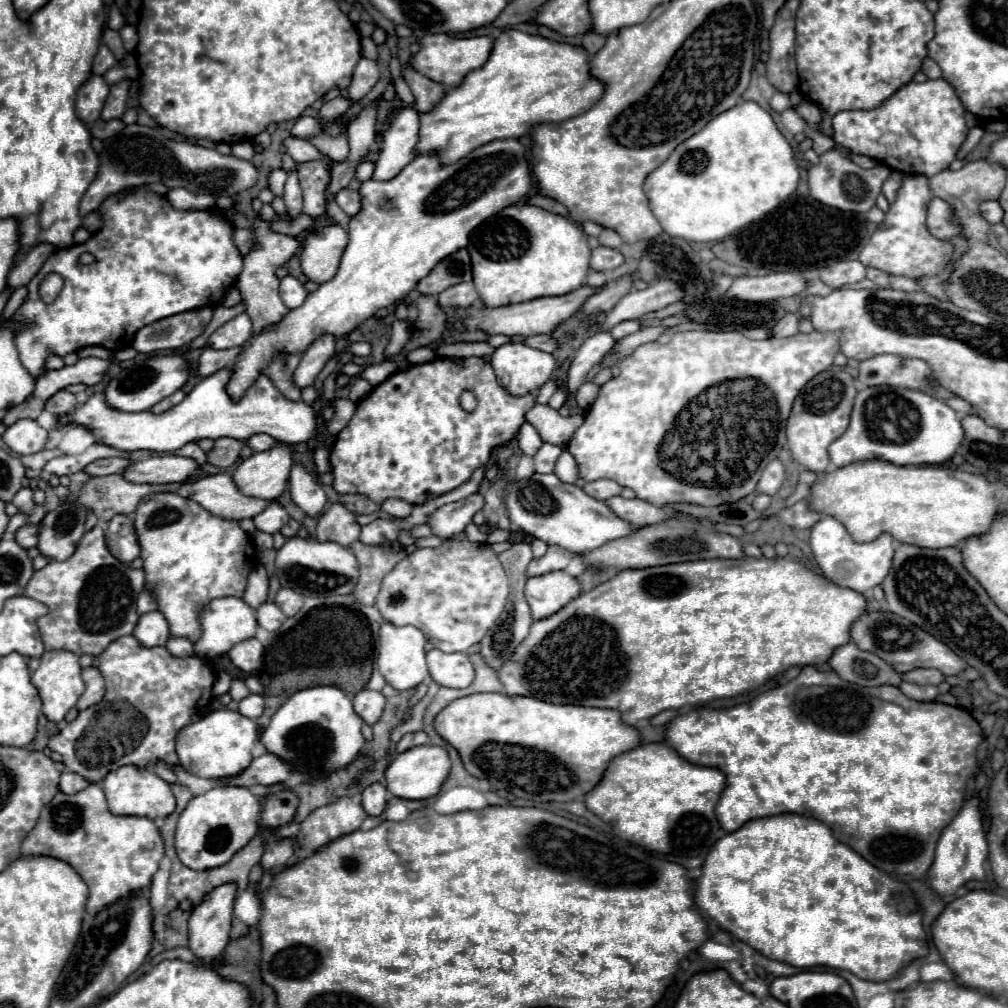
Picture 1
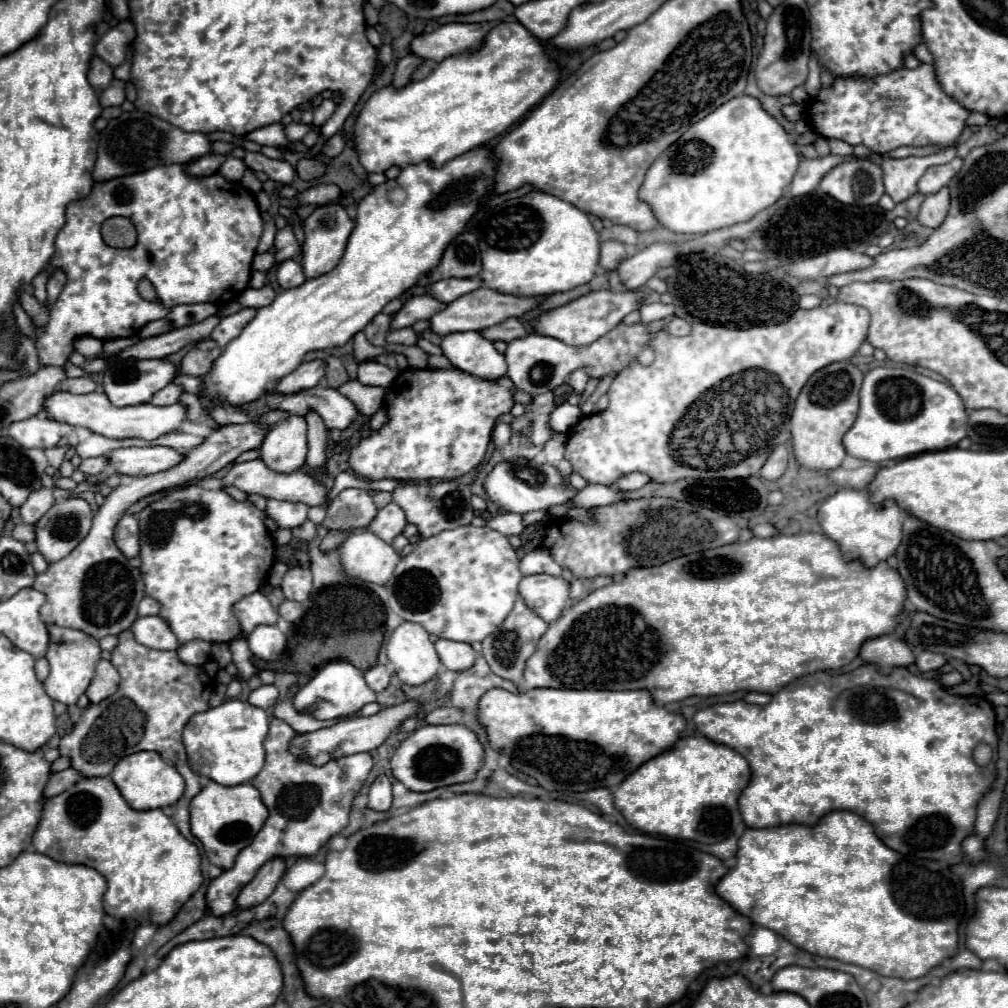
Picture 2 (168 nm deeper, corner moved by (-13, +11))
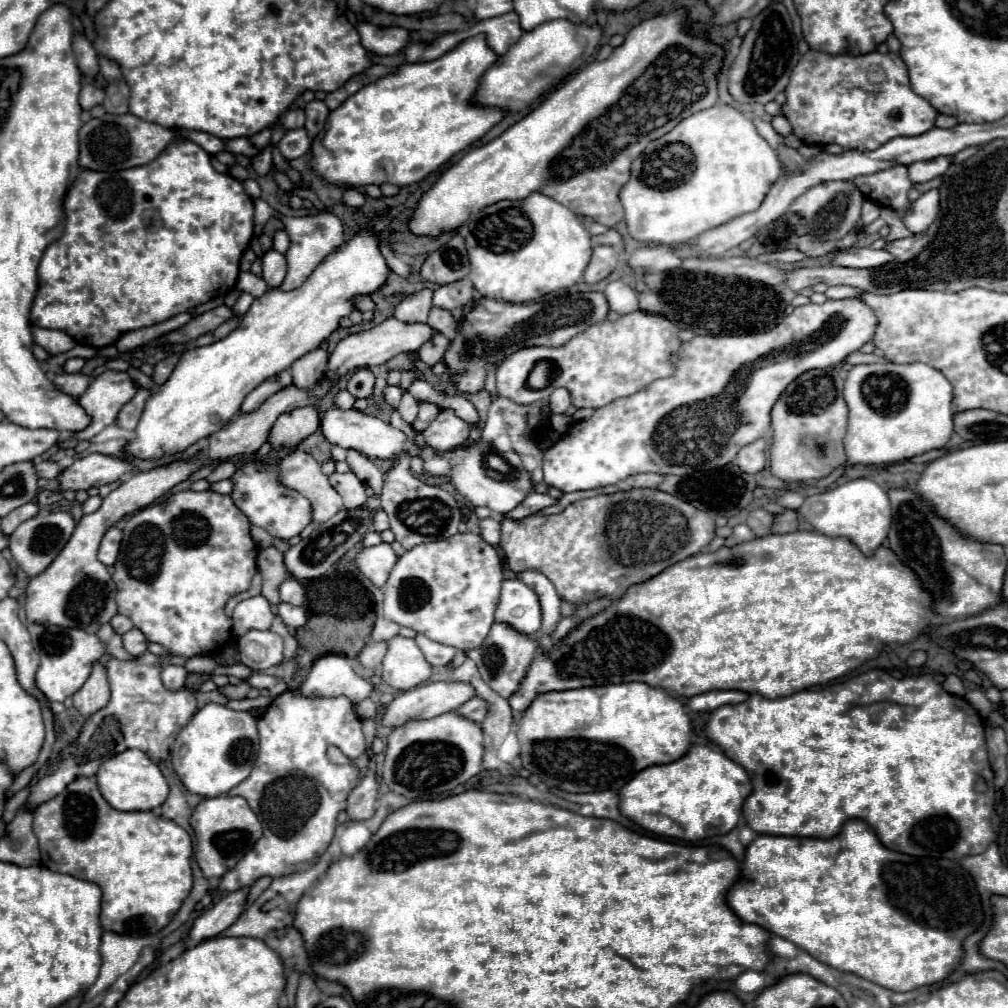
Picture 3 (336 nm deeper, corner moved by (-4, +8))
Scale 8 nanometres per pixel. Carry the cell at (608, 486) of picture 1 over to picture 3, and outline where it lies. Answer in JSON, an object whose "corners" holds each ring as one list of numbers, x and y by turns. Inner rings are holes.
{"corners":[[640,473,640,475,630,475,622,485,624,485,624,489,634,489,634,487,656,487,662,479,664,479,662,475]]}

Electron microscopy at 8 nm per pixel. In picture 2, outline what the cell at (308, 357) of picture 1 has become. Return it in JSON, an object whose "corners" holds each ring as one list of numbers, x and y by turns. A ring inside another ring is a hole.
{"corners":[[315,360,315,362,303,362,297,370,293,370,291,374,287,374,285,378,281,378,273,392,277,394,297,394,301,390,309,390,315,388,319,384,319,380,325,374,325,362,323,360]]}

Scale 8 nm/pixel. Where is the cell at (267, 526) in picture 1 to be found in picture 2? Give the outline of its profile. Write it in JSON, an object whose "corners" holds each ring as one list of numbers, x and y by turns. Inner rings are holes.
{"corners":[[267,500,267,516,277,522,279,528,297,528,307,520,309,506,295,504,295,502,281,502,281,500]]}

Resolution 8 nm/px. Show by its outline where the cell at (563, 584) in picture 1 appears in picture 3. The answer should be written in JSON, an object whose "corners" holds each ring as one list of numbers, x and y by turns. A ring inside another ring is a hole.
{"corners":[[506,579,502,583,496,621,512,623,512,627,528,631,528,635,538,633,542,627,542,607,536,591,518,579]]}

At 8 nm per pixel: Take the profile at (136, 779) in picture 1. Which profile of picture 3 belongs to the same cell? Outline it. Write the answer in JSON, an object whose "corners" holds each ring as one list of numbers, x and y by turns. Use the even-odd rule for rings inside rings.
{"corners":[[128,749,104,761,100,765,96,781,104,799,118,811,150,811,154,807,160,807,170,793,170,787,158,765,138,749]]}

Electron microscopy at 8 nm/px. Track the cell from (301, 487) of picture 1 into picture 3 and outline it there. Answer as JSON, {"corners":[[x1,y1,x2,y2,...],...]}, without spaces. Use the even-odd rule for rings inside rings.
{"corners":[[322,347,300,357,296,363,292,363,294,385,310,393,326,377,326,367,328,367,328,353]]}

